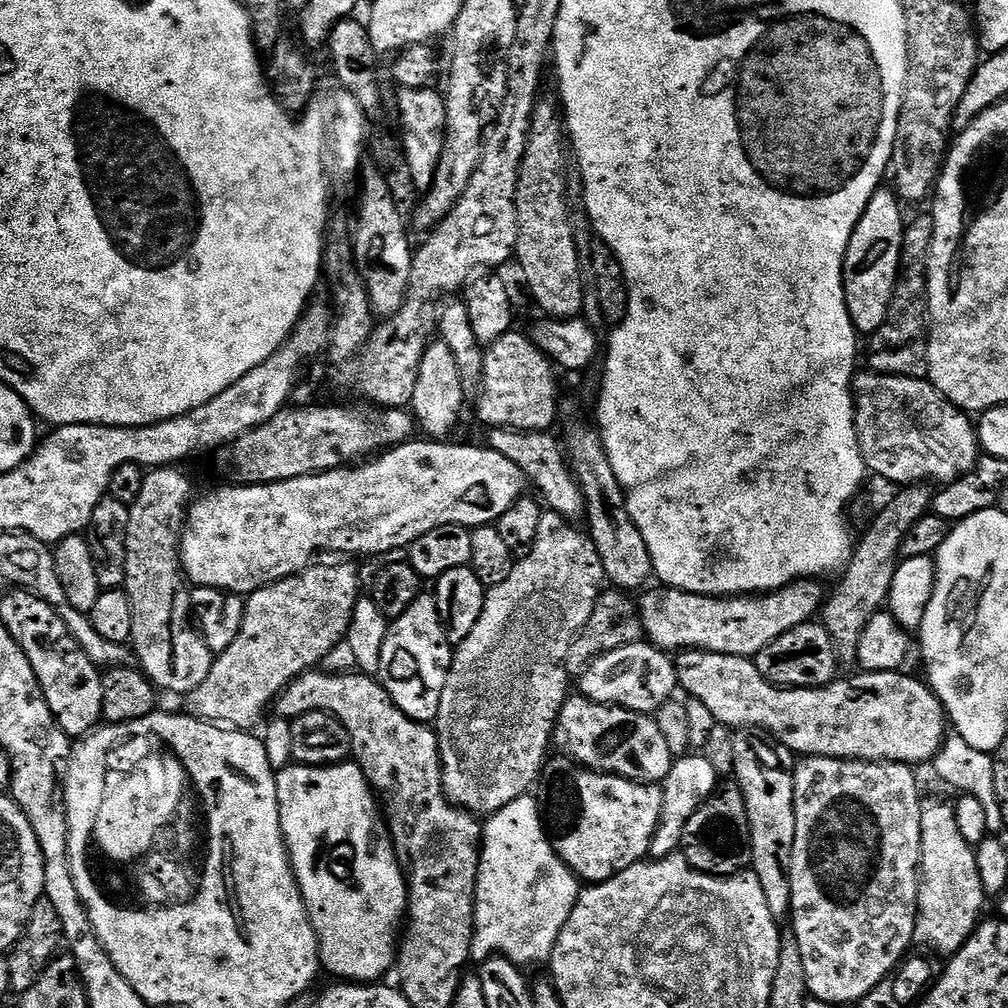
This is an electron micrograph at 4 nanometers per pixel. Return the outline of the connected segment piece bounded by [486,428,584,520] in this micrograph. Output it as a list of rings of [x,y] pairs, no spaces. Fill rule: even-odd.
[[[494,428],[488,440],[487,445],[496,452],[500,452],[503,457],[508,461],[514,462],[520,470],[522,470],[525,479],[532,485],[532,483],[540,490],[543,498],[546,500],[545,505],[553,511],[559,513],[561,516],[568,518],[569,520],[578,520],[583,517],[584,513],[584,495],[580,492],[580,486],[576,482],[575,476],[573,476],[570,466],[567,462],[567,457],[560,448],[557,442],[551,437],[551,433],[545,432],[518,432],[513,429]]]

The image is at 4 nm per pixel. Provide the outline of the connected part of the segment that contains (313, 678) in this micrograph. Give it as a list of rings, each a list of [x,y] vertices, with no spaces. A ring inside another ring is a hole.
[[[309,670],[303,676],[296,677],[281,692],[275,701],[274,710],[275,708],[281,719],[289,720],[306,713],[330,713],[342,722],[350,734],[351,757],[362,769],[373,791],[380,795],[385,817],[392,823],[390,831],[396,856],[407,882],[407,915],[413,916],[413,920],[407,921],[408,933],[405,936],[403,933],[402,943],[398,948],[404,953],[404,968],[398,972],[399,979],[405,980],[405,984],[402,984],[403,991],[411,994],[411,1002],[416,1006],[423,1002],[424,996],[432,1004],[451,1005],[460,991],[460,967],[466,962],[469,963],[471,957],[470,947],[475,932],[475,886],[479,870],[479,861],[474,850],[481,846],[483,825],[477,822],[479,819],[473,813],[449,803],[444,795],[443,768],[435,729],[407,717],[395,705],[385,687],[371,675],[362,672],[327,673],[323,670]],[[377,730],[390,732],[391,739],[388,744],[382,744]]]

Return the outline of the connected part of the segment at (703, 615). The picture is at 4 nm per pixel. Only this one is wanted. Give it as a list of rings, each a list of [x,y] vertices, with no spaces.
[[[797,582],[778,592],[767,594],[750,594],[737,598],[717,598],[714,596],[699,596],[696,593],[683,592],[681,588],[656,586],[653,592],[645,591],[644,597],[638,600],[640,625],[644,628],[644,636],[655,647],[676,654],[681,650],[697,652],[713,652],[727,656],[746,656],[755,658],[768,644],[779,636],[786,634],[799,624],[811,621],[821,611],[822,596],[816,582]]]

